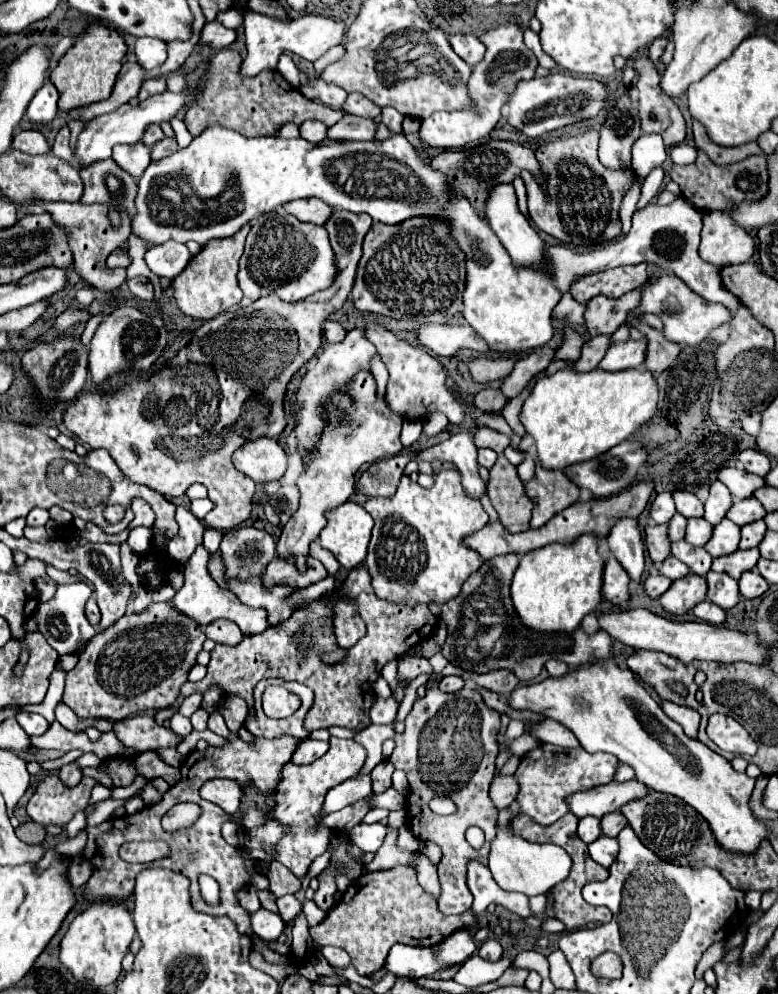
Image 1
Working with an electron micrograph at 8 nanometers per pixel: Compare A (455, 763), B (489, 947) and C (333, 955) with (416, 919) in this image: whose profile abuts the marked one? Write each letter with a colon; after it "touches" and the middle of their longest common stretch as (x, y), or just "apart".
A: touches (450, 914)
B: apart
C: touches (340, 948)

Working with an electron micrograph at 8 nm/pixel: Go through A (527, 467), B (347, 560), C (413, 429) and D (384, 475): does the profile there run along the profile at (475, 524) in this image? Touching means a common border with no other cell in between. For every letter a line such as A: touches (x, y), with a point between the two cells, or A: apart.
A: apart
B: touches (371, 530)
C: apart
D: touches (388, 496)

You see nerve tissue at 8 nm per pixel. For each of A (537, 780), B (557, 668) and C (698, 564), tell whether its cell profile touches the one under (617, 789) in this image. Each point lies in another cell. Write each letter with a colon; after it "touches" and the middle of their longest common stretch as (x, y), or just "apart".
A: touches (585, 791)
B: apart
C: apart

